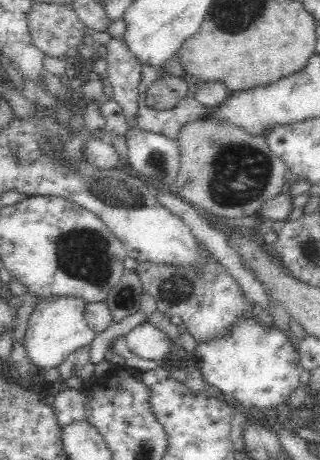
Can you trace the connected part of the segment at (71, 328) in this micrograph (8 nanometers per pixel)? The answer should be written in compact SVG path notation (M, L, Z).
M51 296L36 301L27 319L23 337L23 345L29 362L43 371L57 369L71 353L75 353L84 345L90 345L96 333L83 319L83 307L85 307L83 298Z

